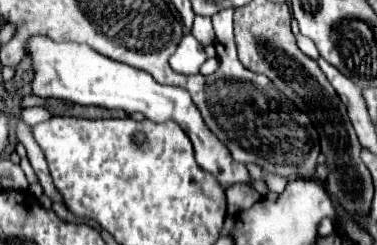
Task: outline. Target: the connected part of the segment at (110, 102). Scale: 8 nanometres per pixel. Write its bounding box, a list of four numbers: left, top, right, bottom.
[27,36,251,188]

